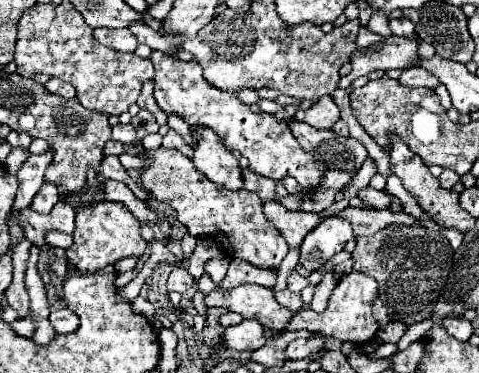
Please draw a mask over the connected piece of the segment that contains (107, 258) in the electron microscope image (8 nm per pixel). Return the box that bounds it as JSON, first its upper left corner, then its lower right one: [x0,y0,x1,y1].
[66,201,148,273]

